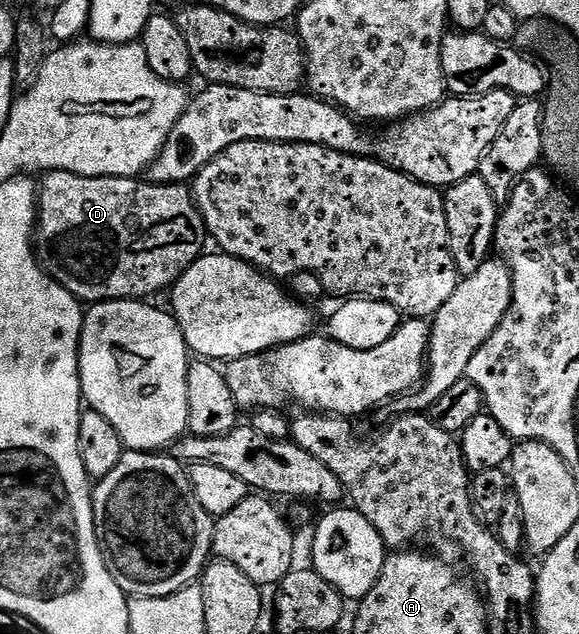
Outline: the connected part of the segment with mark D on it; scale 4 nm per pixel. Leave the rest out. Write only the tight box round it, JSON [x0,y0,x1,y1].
[33,170,209,303]

